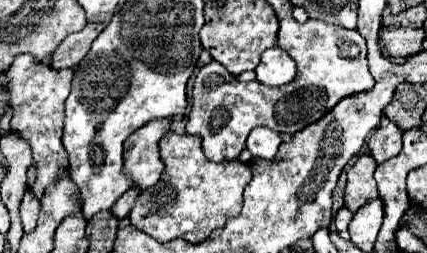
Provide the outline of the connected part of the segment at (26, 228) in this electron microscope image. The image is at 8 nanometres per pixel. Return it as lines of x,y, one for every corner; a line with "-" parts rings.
25,192
23,202
21,202
21,222
23,222
23,232
29,234
37,226
37,214
39,214
39,200
33,196
33,192

